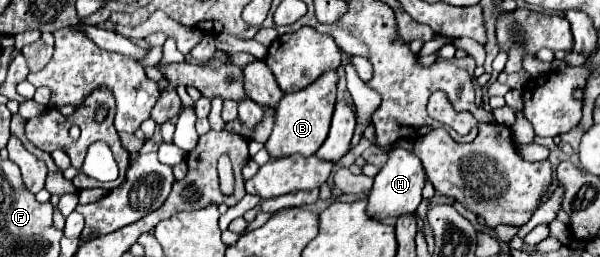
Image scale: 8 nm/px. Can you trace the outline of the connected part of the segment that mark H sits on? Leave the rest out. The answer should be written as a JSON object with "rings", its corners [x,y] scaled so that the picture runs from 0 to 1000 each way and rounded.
{"rings":[[[677,580],[650,588],[647,626],[633,658],[633,673],[623,689],[620,751],[613,767],[617,844],[640,852],[640,844],[667,844],[677,829],[690,829],[703,782],[707,712],[710,712],[710,673],[707,673],[703,626],[690,595],[683,595]]]}

